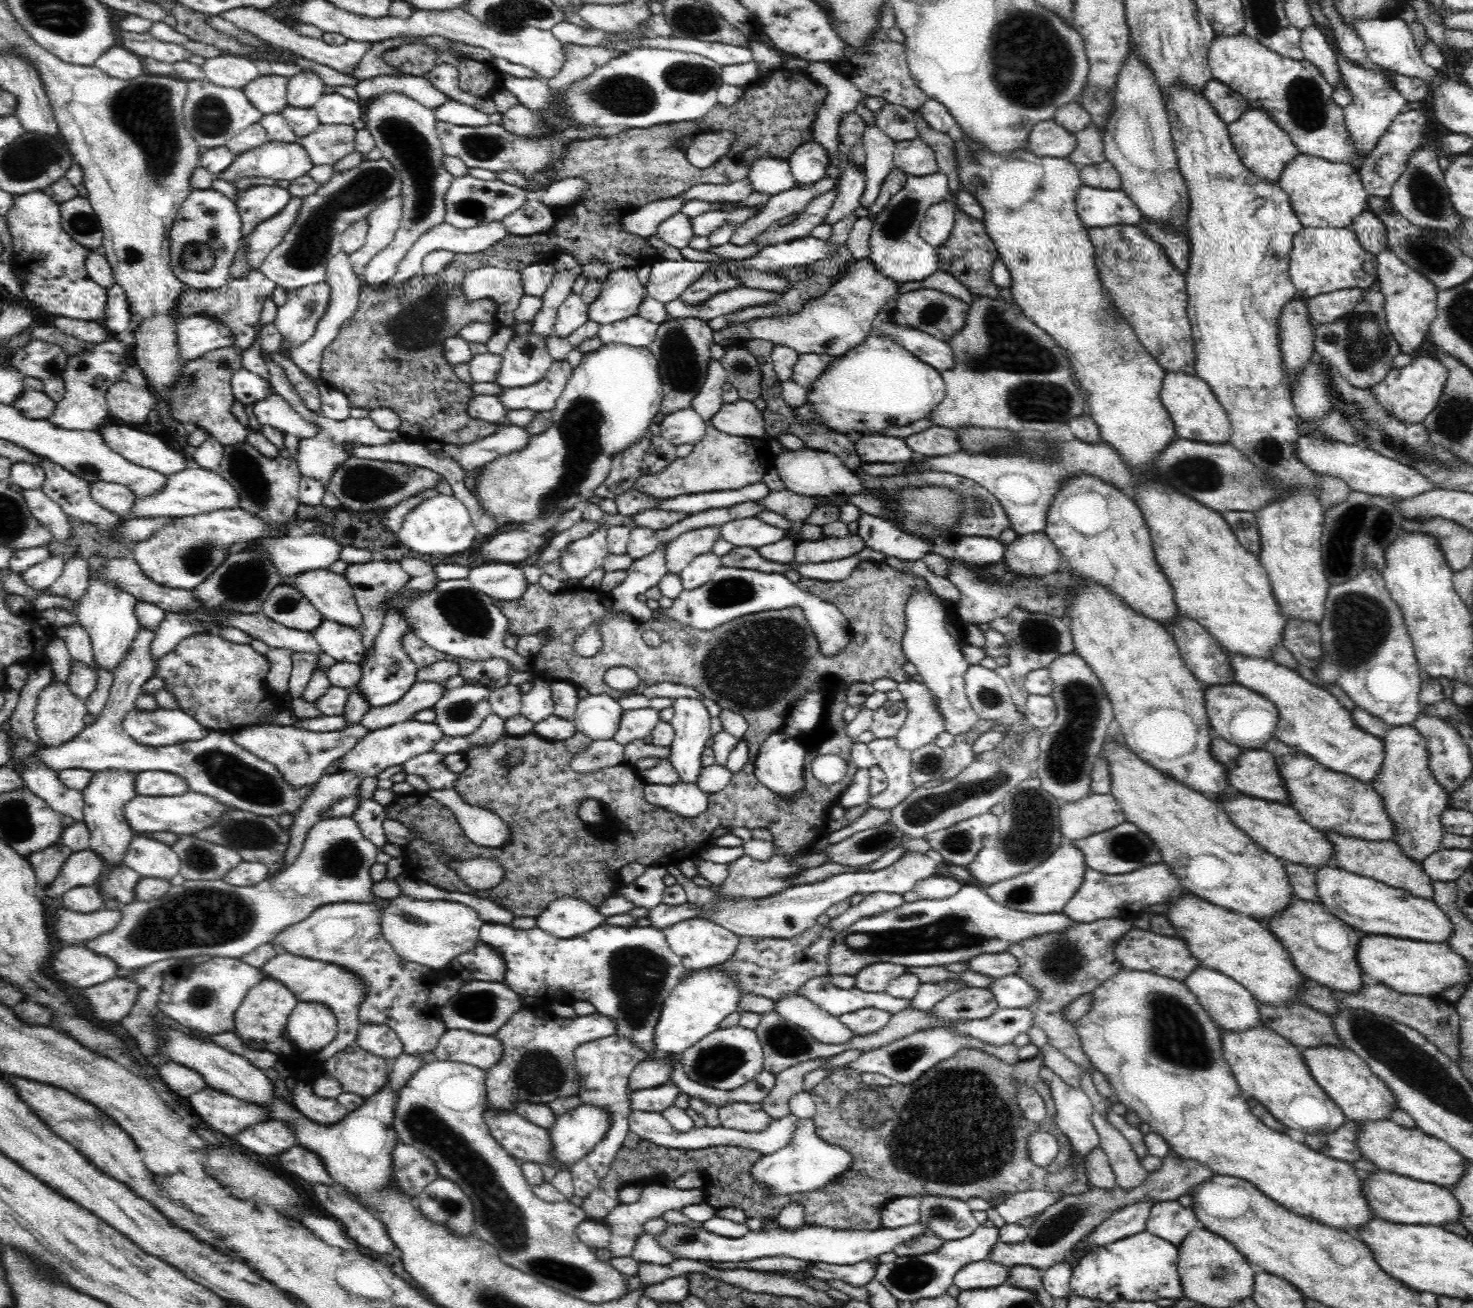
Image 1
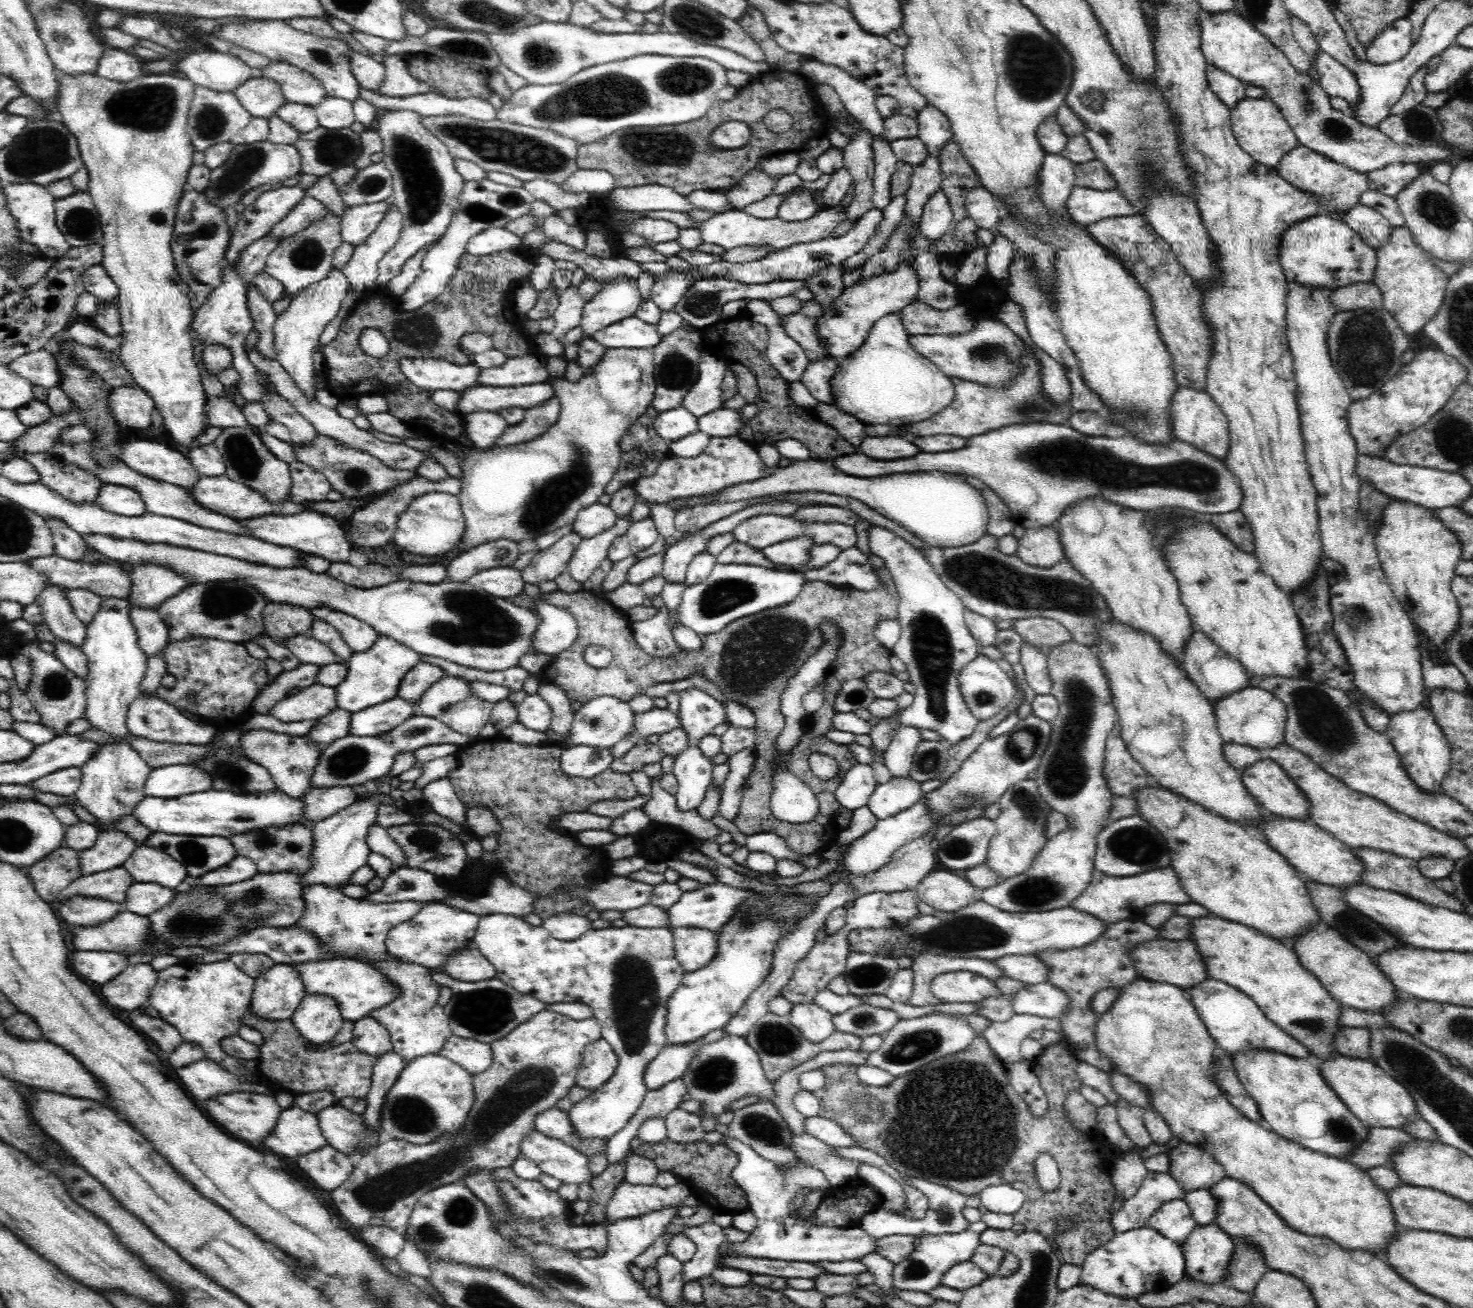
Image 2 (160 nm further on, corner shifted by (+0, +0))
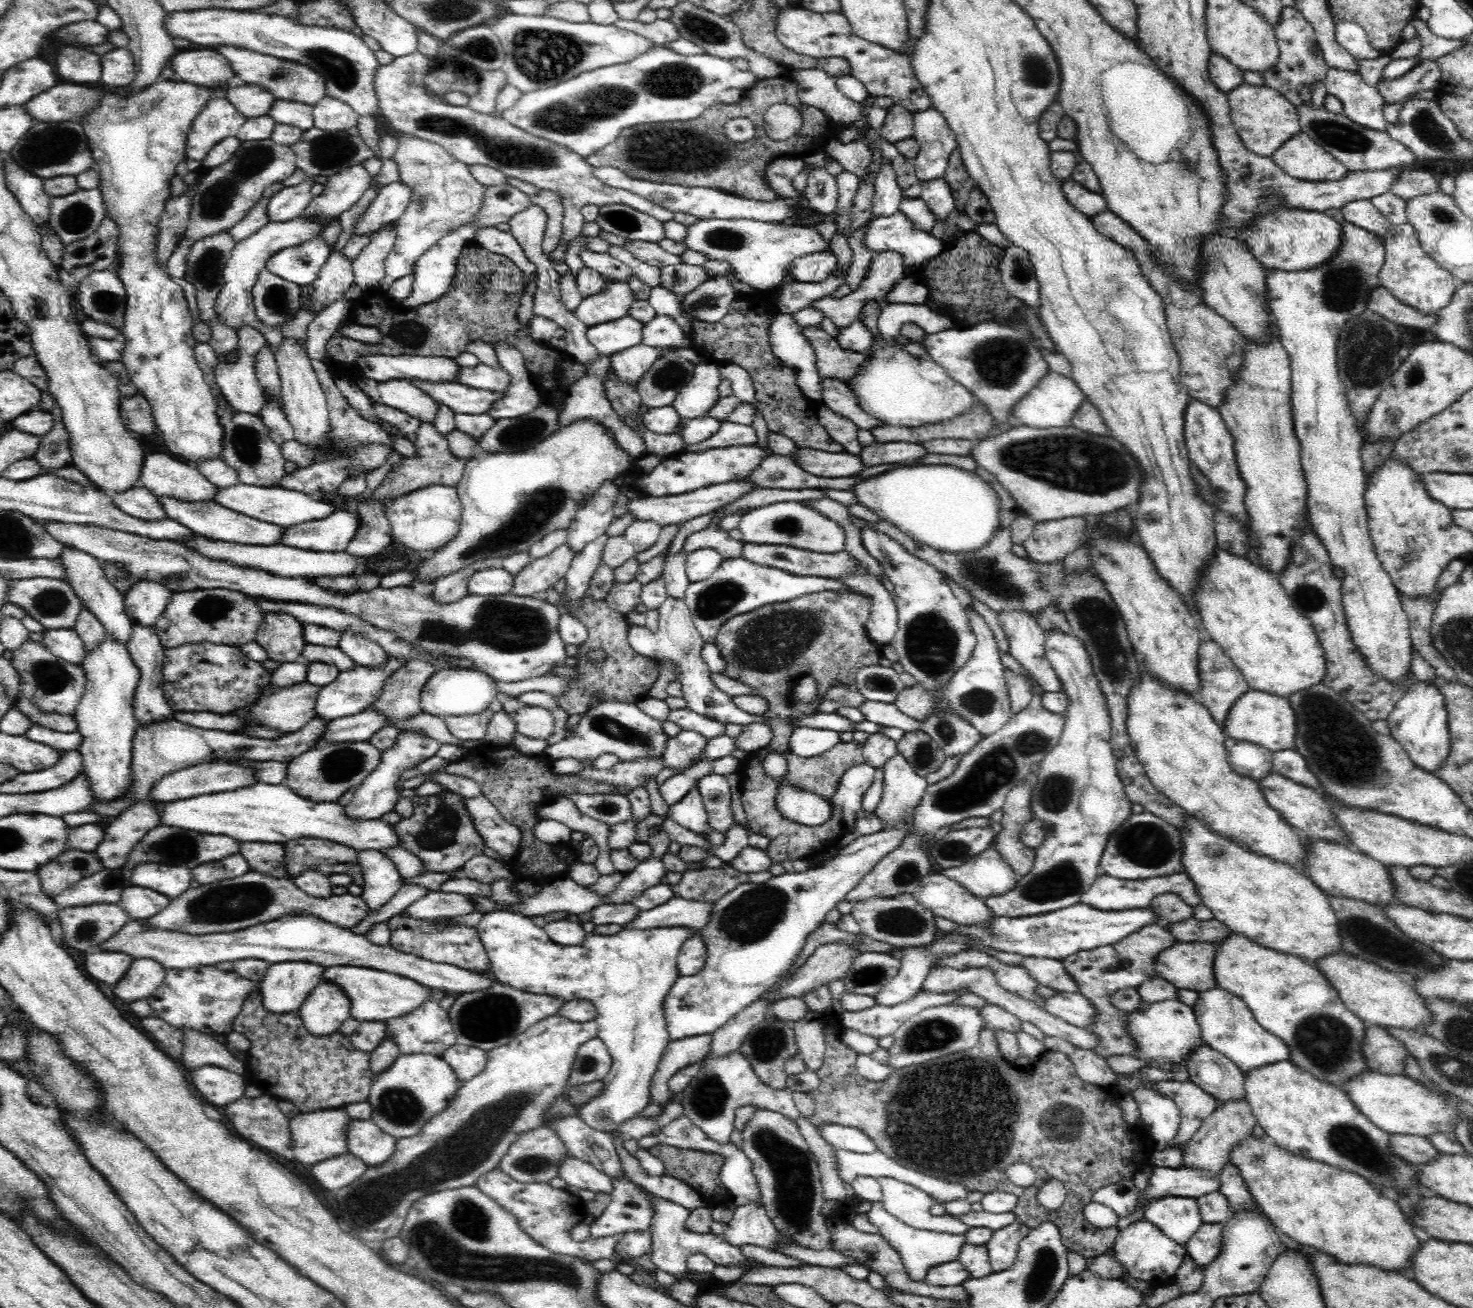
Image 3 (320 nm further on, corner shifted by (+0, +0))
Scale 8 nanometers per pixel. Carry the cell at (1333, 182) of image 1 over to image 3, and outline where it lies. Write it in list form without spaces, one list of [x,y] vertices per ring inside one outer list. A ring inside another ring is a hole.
[[[1302,131],[1288,138],[1269,157],[1292,178],[1308,182],[1340,180],[1349,172],[1344,164]]]

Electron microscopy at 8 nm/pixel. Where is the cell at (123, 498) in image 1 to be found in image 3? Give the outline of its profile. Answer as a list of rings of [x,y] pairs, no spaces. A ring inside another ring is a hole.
[[[136,487],[124,494],[113,494],[113,503],[126,514],[143,521],[168,519],[160,497],[152,495],[145,487]]]

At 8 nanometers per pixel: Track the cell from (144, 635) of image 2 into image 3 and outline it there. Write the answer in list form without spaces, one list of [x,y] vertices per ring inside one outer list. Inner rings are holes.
[[[133,626],[132,636],[127,642],[126,647],[132,663],[140,671],[140,678],[138,678],[138,684],[136,684],[133,696],[133,709],[135,717],[138,719],[138,724],[146,727],[148,724],[152,724],[152,722],[160,722],[160,720],[173,718],[174,710],[170,708],[163,689],[163,658],[165,650],[160,645],[160,639],[158,639],[156,631],[152,628]]]

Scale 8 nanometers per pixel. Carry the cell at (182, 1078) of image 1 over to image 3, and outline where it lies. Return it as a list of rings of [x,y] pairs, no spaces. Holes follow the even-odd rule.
[[[201,1066],[190,1071],[190,1078],[205,1103],[210,1102],[219,1110],[244,1097],[248,1085],[243,1075],[221,1066]]]

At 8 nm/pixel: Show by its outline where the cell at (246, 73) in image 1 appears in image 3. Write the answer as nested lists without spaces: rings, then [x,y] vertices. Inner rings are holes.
[[[214,48],[179,50],[171,58],[176,80],[216,88],[235,83],[234,71],[228,61]]]

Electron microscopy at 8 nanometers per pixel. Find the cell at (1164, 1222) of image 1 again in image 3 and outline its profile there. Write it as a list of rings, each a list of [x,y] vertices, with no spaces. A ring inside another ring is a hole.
[[[1181,1196],[1154,1198],[1145,1206],[1144,1218],[1174,1242],[1185,1245],[1203,1225],[1197,1199]]]

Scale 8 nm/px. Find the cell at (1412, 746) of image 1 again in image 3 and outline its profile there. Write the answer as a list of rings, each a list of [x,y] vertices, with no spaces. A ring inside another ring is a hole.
[[[1415,680],[1406,694],[1395,704],[1387,721],[1391,737],[1402,744],[1416,766],[1428,772],[1434,772],[1438,766],[1442,766],[1450,750],[1451,736],[1448,728],[1448,711],[1444,695],[1440,692],[1440,682],[1426,684],[1421,680]]]

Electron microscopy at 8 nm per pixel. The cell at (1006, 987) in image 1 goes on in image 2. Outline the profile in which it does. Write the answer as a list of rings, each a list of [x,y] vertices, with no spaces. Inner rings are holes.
[[[1052,983],[1027,985],[1013,995],[1015,1014],[1024,1013],[1059,1020],[1066,1014],[1069,1004],[1069,996]]]

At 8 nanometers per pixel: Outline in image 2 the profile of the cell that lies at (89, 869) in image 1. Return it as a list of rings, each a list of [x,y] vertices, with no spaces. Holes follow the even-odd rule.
[[[113,829],[102,831],[92,848],[80,852],[81,874],[94,874],[123,866],[139,844],[126,833]]]

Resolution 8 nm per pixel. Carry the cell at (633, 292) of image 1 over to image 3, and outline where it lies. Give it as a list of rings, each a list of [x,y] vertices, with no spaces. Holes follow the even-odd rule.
[[[608,281],[596,294],[582,297],[574,315],[586,326],[596,326],[628,315],[634,295],[626,282]]]

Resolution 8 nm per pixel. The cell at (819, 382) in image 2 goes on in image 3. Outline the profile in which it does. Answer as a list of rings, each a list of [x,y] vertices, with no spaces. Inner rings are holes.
[[[823,380],[822,387],[824,387],[822,391],[823,404],[842,417],[852,420],[857,428],[870,431],[871,428],[884,425],[880,420],[864,413],[864,409],[860,408],[860,403],[858,403],[858,398],[853,393],[852,387],[846,383],[840,380]]]

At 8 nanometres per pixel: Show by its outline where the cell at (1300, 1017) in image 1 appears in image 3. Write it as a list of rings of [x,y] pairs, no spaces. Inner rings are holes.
[[[1370,1026],[1365,1032],[1363,1040],[1363,1056],[1372,1070],[1382,1074],[1404,1075],[1405,1062],[1410,1054],[1407,1046],[1404,1046],[1400,1039],[1390,1034],[1386,1029]]]

